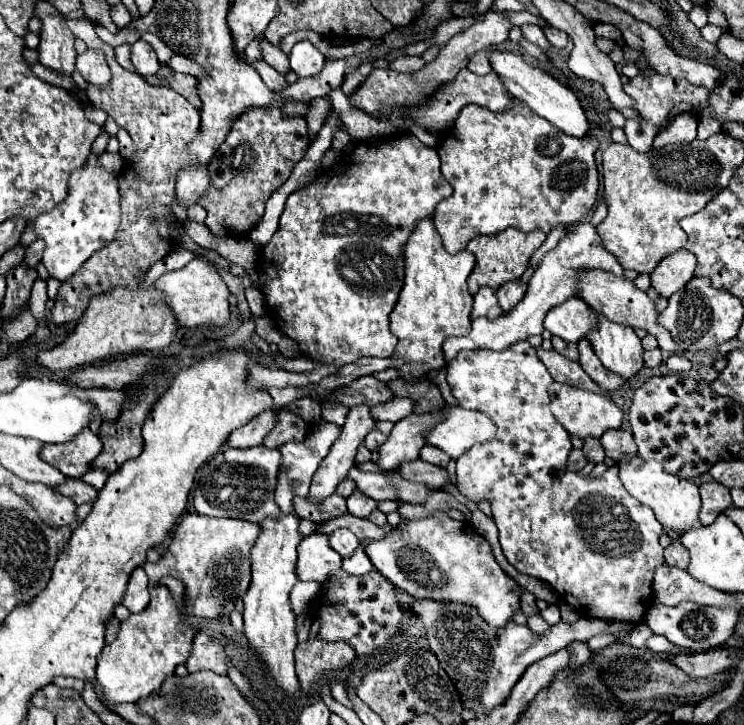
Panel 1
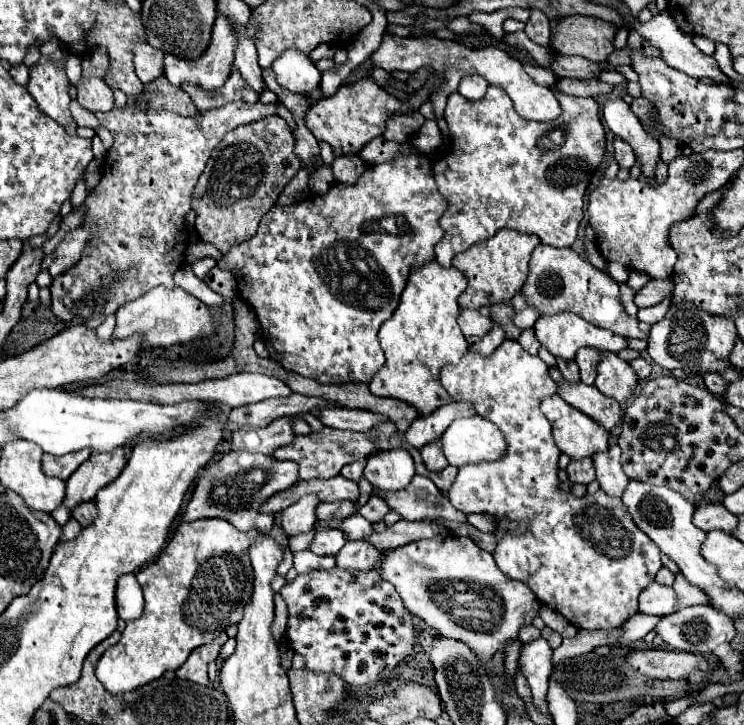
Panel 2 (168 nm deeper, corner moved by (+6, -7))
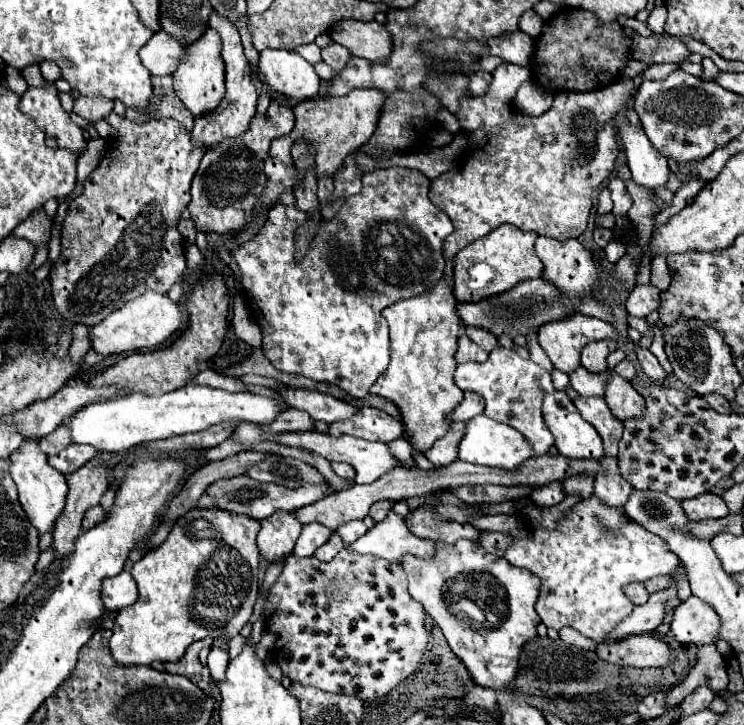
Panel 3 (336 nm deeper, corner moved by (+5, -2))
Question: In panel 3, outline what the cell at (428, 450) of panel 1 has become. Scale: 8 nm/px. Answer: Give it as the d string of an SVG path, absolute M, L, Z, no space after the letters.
M453 422L449 432L439 438L431 450L425 452L425 456L435 464L435 466L447 466L449 462L457 460L457 446L463 438L465 432L465 422Z

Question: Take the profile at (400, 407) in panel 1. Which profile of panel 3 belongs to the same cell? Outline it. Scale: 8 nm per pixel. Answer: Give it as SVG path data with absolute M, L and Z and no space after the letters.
M277 388L277 394L289 402L291 408L297 410L305 410L307 414L311 414L313 420L323 420L323 422L337 422L337 420L347 420L351 418L357 408L337 400L329 394L321 394L317 390L305 390L305 388Z

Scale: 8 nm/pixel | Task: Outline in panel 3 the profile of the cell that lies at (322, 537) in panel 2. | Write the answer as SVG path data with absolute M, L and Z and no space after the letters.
M307 524L301 530L301 536L295 542L295 556L311 556L319 546L323 546L333 532L321 524Z

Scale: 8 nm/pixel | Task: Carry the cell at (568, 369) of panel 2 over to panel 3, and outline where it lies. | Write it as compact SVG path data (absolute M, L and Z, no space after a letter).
M579 366L573 374L569 374L571 386L579 392L579 396L603 396L605 394L605 382L609 378L609 372L603 374L591 374L583 366Z

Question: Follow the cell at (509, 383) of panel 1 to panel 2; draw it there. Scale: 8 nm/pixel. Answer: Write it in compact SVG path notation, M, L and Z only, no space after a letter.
M506 339L490 357L466 351L458 365L444 365L440 383L454 401L472 403L476 413L490 419L504 435L506 453L492 463L476 463L460 467L456 481L448 491L450 503L464 513L486 513L496 521L494 561L510 579L528 585L534 595L554 611L562 613L578 629L616 629L638 613L638 595L648 587L662 569L660 549L632 523L628 509L620 497L596 491L576 497L560 489L558 457L560 449L552 439L552 427L540 411L540 401L556 393L556 383L548 375L548 365L522 349L518 341Z

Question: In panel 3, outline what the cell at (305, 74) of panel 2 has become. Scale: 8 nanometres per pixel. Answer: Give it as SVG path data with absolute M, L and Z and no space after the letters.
M263 50L257 62L257 76L271 92L293 100L309 100L319 94L319 76L297 52Z

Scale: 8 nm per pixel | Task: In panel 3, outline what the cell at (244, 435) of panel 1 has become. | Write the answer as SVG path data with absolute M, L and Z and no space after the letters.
M287 408L283 410L275 422L265 424L265 430L271 432L297 432L297 430L313 430L315 428L315 420L295 408Z

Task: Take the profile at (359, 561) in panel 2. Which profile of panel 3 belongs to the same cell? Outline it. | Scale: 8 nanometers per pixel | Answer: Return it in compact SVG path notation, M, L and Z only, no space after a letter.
M391 510L383 522L377 522L357 542L353 542L351 550L359 554L373 554L385 560L401 562L405 554L413 554L417 558L433 558L435 542L409 534L405 518Z

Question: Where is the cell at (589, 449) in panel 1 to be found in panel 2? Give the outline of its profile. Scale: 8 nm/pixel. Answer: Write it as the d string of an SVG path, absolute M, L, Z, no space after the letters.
M590 457L588 459L578 459L578 461L572 459L570 465L566 467L566 471L568 471L568 477L570 477L572 483L584 483L584 485L588 485L590 481L596 479L594 463L592 463Z

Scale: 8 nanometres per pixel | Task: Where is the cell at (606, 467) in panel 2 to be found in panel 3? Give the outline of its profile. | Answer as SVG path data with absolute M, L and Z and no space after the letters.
M601 458L599 464L607 470L605 476L595 478L595 496L605 502L605 506L625 506L625 498L631 494L631 484L619 474L617 458Z

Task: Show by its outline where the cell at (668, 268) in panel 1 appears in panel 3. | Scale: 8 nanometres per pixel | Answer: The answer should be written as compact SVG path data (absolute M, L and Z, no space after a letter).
M647 284L647 286L635 286L627 298L627 314L637 318L647 318L653 310L659 308L659 288Z

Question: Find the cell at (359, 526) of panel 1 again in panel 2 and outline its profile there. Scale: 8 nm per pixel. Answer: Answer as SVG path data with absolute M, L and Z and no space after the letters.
M400 519L398 523L386 527L386 531L368 535L366 541L372 543L374 547L378 547L380 551L388 551L388 549L408 545L408 543L412 543L416 539L434 537L438 533L446 535L448 529L438 525L438 523L430 523L430 521L404 521L404 519Z

